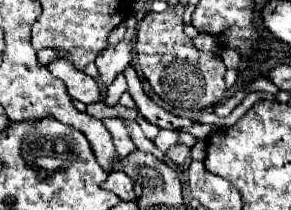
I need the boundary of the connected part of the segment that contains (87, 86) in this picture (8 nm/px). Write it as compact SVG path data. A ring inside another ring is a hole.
M57 58L57 60L49 62L47 68L53 76L57 76L59 80L65 82L69 96L73 100L79 100L83 104L91 104L91 102L99 100L99 84L91 76L87 76L85 72L73 68L67 60Z

